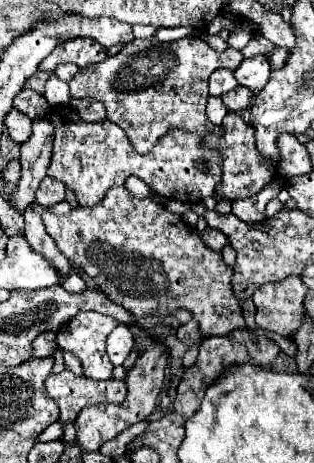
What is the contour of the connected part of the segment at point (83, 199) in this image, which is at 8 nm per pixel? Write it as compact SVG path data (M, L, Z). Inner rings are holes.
M53 107L47 117L55 125L55 143L47 175L71 189L81 207L95 207L103 201L103 195L107 195L111 187L125 185L129 175L141 177L155 195L179 199L187 205L201 203L203 199L215 195L223 159L219 159L219 149L205 147L199 135L187 135L187 131L169 131L147 155L139 155L131 147L125 131L111 121L87 123L77 115L75 109L67 107ZM197 159L209 159L209 169L205 173L195 169Z

